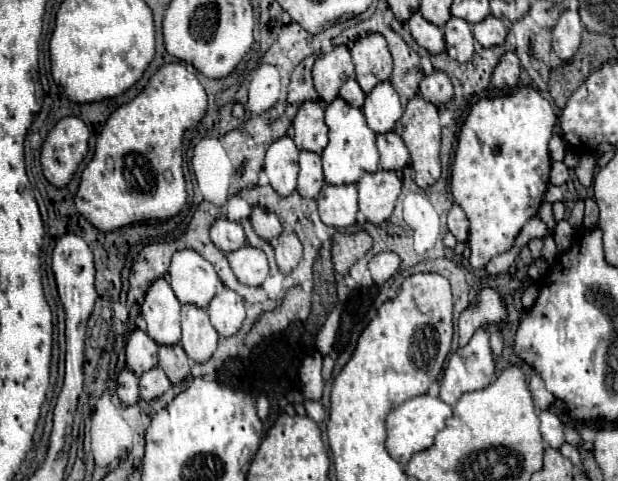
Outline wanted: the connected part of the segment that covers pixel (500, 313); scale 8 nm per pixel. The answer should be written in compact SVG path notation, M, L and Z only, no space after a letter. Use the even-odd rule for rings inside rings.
M493 288L481 290L479 302L463 310L463 314L459 316L459 324L457 324L459 326L459 346L465 346L477 328L491 324L491 322L501 324L505 320L507 320L507 312L505 312L505 304L499 292Z

